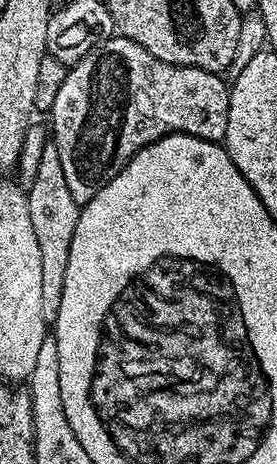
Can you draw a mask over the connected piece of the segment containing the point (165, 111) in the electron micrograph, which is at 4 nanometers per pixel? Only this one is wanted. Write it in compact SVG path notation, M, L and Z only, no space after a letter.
M111 36L99 42L88 56L75 62L65 73L54 94L49 125L52 127L52 145L56 152L60 152L68 192L72 192L72 200L80 204L90 202L104 184L111 182L130 163L136 152L165 134L191 134L200 140L221 143L228 132L230 86L222 74L164 64L164 60L156 60L152 52L144 52L140 44L127 38Z

